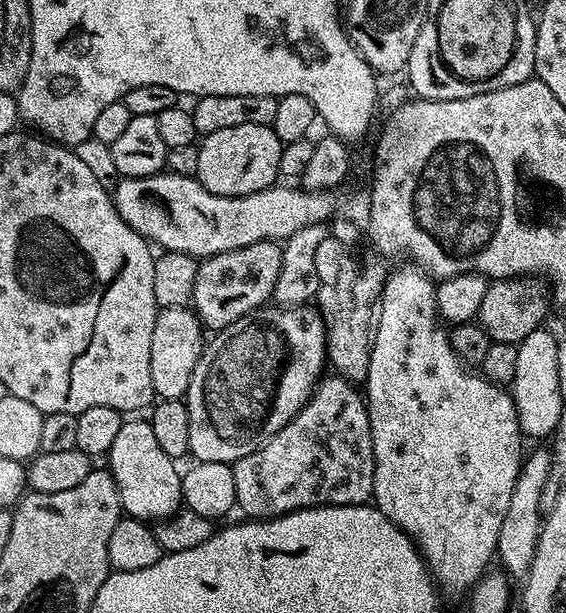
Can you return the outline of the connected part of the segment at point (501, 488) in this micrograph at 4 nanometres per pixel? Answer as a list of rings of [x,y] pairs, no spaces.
[[[403,263],[400,269],[392,268],[387,274],[387,282],[383,284],[383,293],[379,296],[377,320],[375,322],[375,338],[371,344],[369,355],[369,371],[365,382],[365,400],[367,414],[371,420],[371,438],[373,439],[373,455],[375,456],[375,482],[373,483],[373,504],[401,531],[405,531],[415,542],[416,549],[423,557],[423,562],[431,570],[436,586],[444,594],[463,593],[474,586],[480,577],[488,572],[487,564],[493,561],[497,553],[497,535],[501,535],[501,522],[505,520],[505,510],[509,507],[509,498],[513,496],[513,483],[517,483],[517,475],[523,466],[525,456],[525,438],[519,430],[519,420],[515,410],[515,400],[504,386],[497,385],[483,376],[482,372],[468,367],[453,351],[451,339],[444,322],[439,316],[437,299],[435,298],[436,282],[414,263]]]

